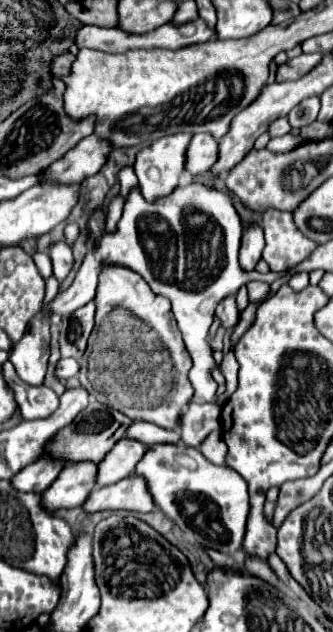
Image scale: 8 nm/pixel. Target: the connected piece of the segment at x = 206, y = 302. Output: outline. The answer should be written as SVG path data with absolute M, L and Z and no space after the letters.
M190 182L190 186L176 186L168 196L156 198L154 202L148 202L140 194L140 186L134 186L126 196L124 212L116 224L116 230L100 238L98 248L88 252L88 256L82 260L74 282L66 290L60 290L48 304L44 304L40 318L50 320L50 314L58 312L60 316L66 316L78 310L96 294L100 264L124 264L142 274L156 294L162 294L172 302L174 318L178 320L184 344L194 360L190 370L194 398L212 402L218 384L212 378L212 368L216 368L216 362L208 344L208 330L212 326L218 302L228 294L236 294L242 284L252 280L274 282L280 276L296 272L292 268L282 274L260 274L256 270L248 272L240 268L238 256L242 234L242 222L232 204L232 196L218 190L216 186Z

